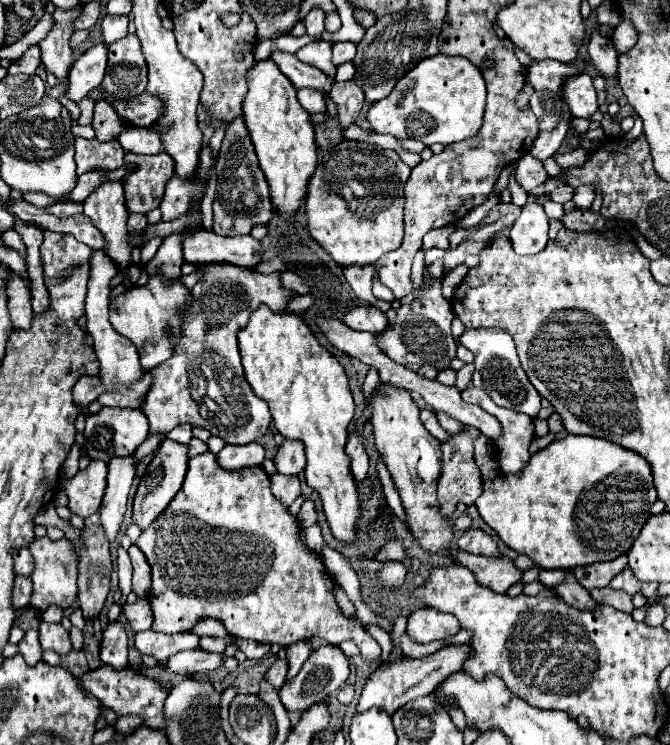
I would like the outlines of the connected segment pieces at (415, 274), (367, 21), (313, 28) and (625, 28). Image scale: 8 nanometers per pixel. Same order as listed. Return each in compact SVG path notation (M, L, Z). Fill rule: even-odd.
M419 250L417 254L415 254L414 262L412 265L411 270L411 279L413 282L414 289L417 289L422 284L422 278L423 278L423 252L425 250Z
M356 8L354 10L354 16L357 20L357 22L364 27L365 29L371 27L373 24L375 24L377 18L375 15L371 12Z
M313 8L307 16L305 16L305 26L307 26L307 34L313 38L319 38L319 34L325 30L325 12L321 8Z
M623 20L623 22L615 28L611 40L613 40L613 46L615 46L617 54L629 52L629 50L635 46L635 42L637 42L637 30L635 30L633 22L631 22L631 20Z

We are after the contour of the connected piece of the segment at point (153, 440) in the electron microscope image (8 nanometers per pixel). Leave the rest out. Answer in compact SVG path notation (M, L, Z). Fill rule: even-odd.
M151 434L151 436L149 436L149 438L147 438L139 448L137 448L137 452L139 452L139 460L141 460L141 458L145 458L147 454L153 454L153 452L159 448L161 440L163 440L163 436L157 440L157 436L153 436L153 434Z

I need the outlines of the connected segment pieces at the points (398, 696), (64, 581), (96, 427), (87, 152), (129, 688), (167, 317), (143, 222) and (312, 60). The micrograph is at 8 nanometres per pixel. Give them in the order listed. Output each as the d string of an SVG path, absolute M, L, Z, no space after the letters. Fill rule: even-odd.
M463 644L463 646L443 646L441 650L437 650L435 654L429 654L425 658L407 658L407 656L399 656L393 664L381 664L371 678L367 680L363 694L359 698L359 706L357 712L365 712L373 706L387 710L389 714L397 712L403 704L407 704L409 700L421 698L421 696L429 696L435 686L439 686L449 674L459 672L463 668L463 662L467 660L467 656L471 656L471 646Z
M47 536L35 538L29 544L29 550L35 558L35 570L31 574L33 580L33 594L29 600L29 606L37 608L39 612L45 612L47 606L57 604L59 608L69 608L77 598L77 556L71 548L67 538L61 538L57 542L49 540Z
M103 408L101 412L87 416L87 426L83 432L83 436L85 436L83 446L87 448L89 458L111 460L113 456L133 454L135 448L147 438L147 434L149 434L149 422L141 410L135 410L135 408Z
M75 138L75 162L77 162L77 176L89 170L117 170L123 166L125 150L121 148L119 140L99 142L99 140L85 140Z
M101 666L101 668L91 670L87 674L81 674L77 678L79 678L85 694L95 696L103 708L113 710L117 716L137 714L147 722L147 726L165 728L163 704L165 704L165 698L169 694L169 690L163 684L159 684L155 680L149 680L143 674L131 672L131 670L113 670L111 666Z
M151 276L147 286L135 286L129 292L115 298L109 306L109 320L111 326L131 340L139 352L139 360L143 370L153 370L161 362L169 360L173 356L173 350L177 346L177 338L169 334L169 326L173 334L181 334L181 320L183 316L177 314L177 308L185 308L191 302L191 290L181 286L181 282L163 284L161 276Z
M129 214L127 228L131 228L131 232L135 232L135 236L139 236L139 232L143 232L143 228L147 228L147 218L143 214Z
M323 40L311 42L297 52L297 58L309 66L319 68L321 72L327 72L327 76L335 76L337 72L337 68L331 64L331 44L329 42L323 42Z

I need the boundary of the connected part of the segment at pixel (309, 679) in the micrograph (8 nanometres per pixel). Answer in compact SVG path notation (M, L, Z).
M321 646L317 648L311 658L303 664L301 672L295 676L295 680L283 684L283 688L279 690L279 698L281 704L285 706L285 710L299 710L305 712L307 708L311 708L311 704L321 702L323 698L327 698L331 692L339 690L345 680L349 676L349 662L345 658L345 654L341 652L339 646Z

